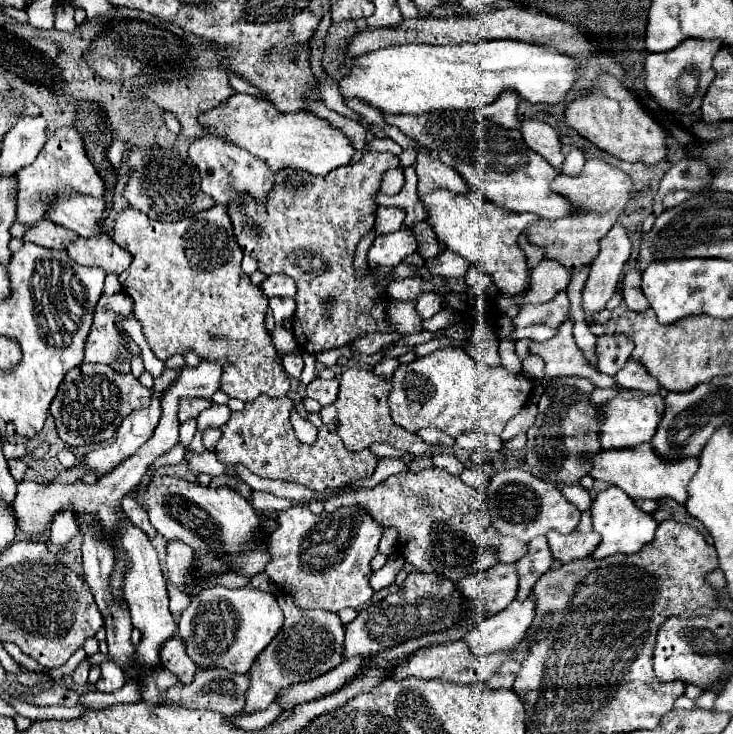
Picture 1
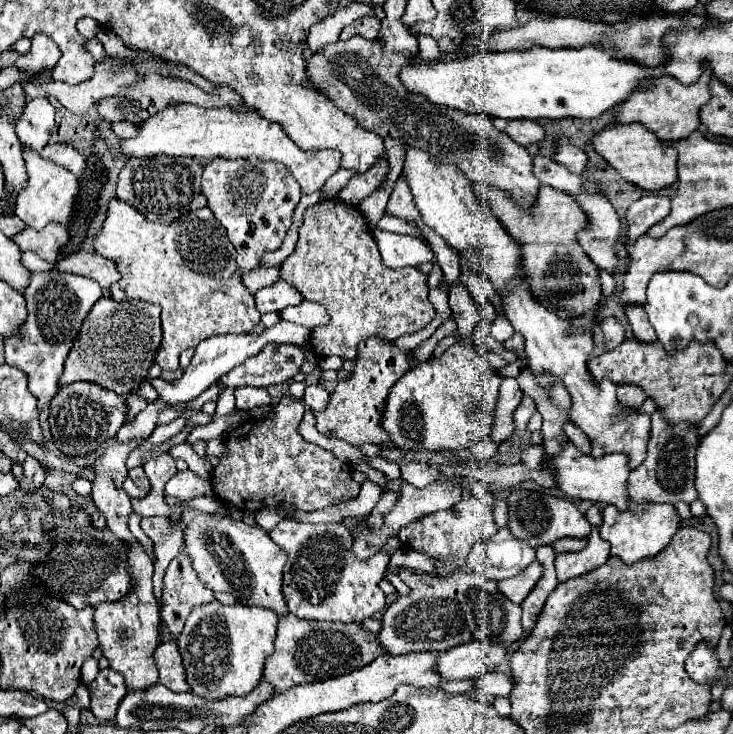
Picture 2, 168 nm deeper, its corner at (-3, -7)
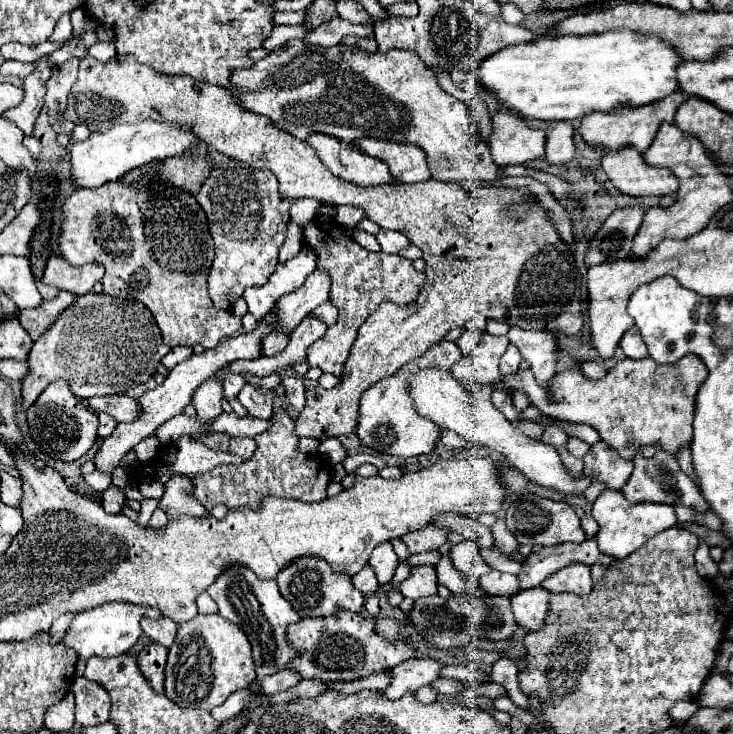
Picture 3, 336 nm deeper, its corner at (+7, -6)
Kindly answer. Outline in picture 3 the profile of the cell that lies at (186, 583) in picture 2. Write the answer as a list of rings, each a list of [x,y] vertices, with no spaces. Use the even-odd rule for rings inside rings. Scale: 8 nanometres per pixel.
[[[147,618],[141,620],[141,628],[143,628],[143,634],[155,642],[155,644],[161,644],[165,648],[171,648],[173,646],[173,640],[175,640],[175,632],[177,632],[177,624],[171,620],[171,618],[161,618],[161,622],[149,622]]]

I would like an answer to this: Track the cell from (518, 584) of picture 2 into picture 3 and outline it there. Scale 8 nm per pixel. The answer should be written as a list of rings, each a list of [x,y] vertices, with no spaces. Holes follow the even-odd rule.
[[[585,540],[581,544],[557,544],[551,548],[543,548],[539,554],[531,554],[527,562],[523,562],[519,582],[521,590],[541,586],[541,582],[553,572],[569,566],[569,564],[601,564],[611,566],[615,558],[603,554],[597,546],[597,540]]]

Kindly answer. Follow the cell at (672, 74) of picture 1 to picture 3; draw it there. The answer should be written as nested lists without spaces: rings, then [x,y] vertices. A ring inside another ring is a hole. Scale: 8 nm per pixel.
[[[673,92],[669,98],[663,98],[661,102],[653,102],[653,106],[641,106],[641,110],[619,110],[617,114],[591,112],[591,114],[583,116],[577,132],[581,134],[581,138],[587,144],[599,146],[607,152],[615,152],[615,150],[621,150],[627,146],[633,146],[643,152],[651,146],[661,122],[673,122],[673,116],[683,100],[685,100],[683,92]]]

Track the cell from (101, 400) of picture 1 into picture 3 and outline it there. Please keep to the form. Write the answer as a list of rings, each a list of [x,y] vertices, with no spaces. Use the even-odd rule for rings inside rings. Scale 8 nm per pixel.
[[[51,382],[41,392],[35,404],[27,410],[27,424],[39,450],[61,462],[79,460],[89,452],[97,438],[97,414],[89,414],[89,410],[81,406],[81,398],[69,394],[69,386],[65,386],[65,382]]]

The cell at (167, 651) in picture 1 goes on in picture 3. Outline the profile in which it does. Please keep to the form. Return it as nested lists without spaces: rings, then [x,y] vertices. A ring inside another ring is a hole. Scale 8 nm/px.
[[[149,644],[137,654],[137,666],[155,692],[163,692],[165,662],[167,662],[167,650],[157,644]]]

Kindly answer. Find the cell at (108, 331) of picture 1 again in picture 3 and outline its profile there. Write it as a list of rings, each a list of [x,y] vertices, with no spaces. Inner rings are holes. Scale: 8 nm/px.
[[[89,292],[65,308],[33,344],[27,376],[21,382],[21,406],[29,408],[53,380],[65,380],[79,398],[123,394],[129,388],[145,384],[169,350],[145,304]]]

